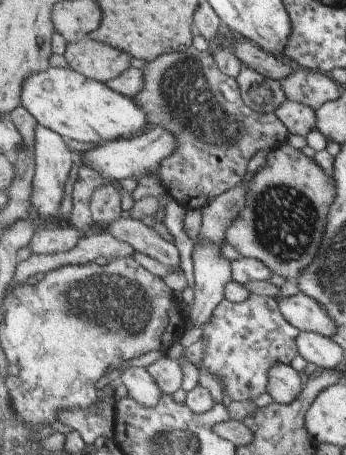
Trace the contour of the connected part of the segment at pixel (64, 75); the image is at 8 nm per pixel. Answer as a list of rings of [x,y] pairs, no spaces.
[[[49,68],[44,72],[33,72],[24,83],[21,94],[22,104],[36,119],[37,124],[48,127],[62,138],[69,138],[78,142],[108,142],[108,139],[132,139],[142,135],[150,125],[147,123],[144,111],[138,108],[134,99],[113,91],[108,83],[85,77],[71,68]]]

